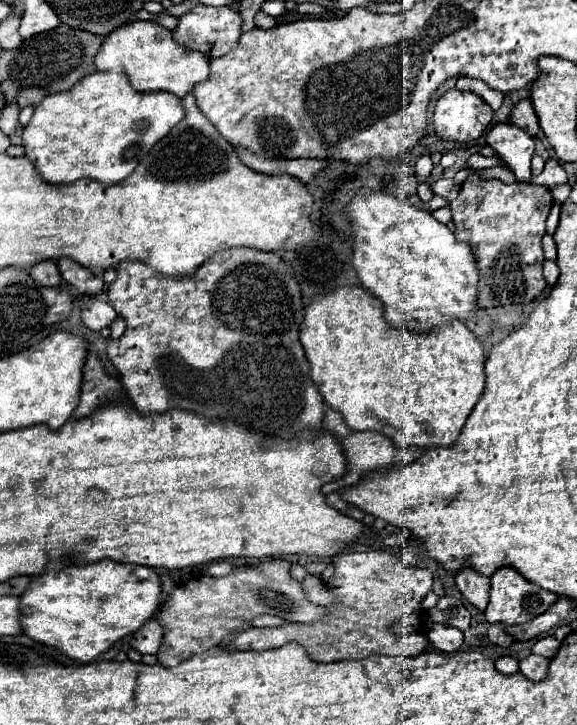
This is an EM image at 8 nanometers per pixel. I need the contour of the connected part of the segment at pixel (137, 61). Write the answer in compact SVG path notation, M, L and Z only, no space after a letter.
M132 21L112 31L96 53L94 63L98 71L126 73L136 91L170 91L178 97L184 97L194 83L208 77L208 57L180 43L176 45L172 31L154 21Z

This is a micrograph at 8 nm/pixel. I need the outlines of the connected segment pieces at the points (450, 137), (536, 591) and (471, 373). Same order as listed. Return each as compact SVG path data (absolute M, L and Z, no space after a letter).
M452 87L436 101L432 123L442 141L472 143L486 131L492 117L494 111L486 101L470 91Z
M502 567L496 569L496 573L490 577L492 579L492 587L490 587L490 603L484 611L486 621L488 623L504 623L504 625L520 625L526 623L530 619L534 619L536 615L544 613L556 599L558 595L526 581L516 569L512 567Z
M340 287L336 291L330 291L326 295L314 295L314 299L310 301L308 307L304 307L304 321L300 323L300 343L306 351L306 359L310 363L310 379L318 385L320 395L324 397L324 401L338 413L342 413L344 421L354 429L354 431L380 431L384 435L390 435L398 449L406 449L406 447L440 447L440 445L454 445L454 441L458 439L466 417L470 415L474 403L480 399L482 391L484 391L484 349L480 345L480 341L474 337L474 333L470 333L466 329L466 325L460 319L454 321L446 321L442 325L438 325L438 329L430 329L426 333L410 333L410 331L400 331L396 327L392 327L390 323L384 323L384 327L374 327L374 315L380 315L380 301L376 297L370 297L370 293L364 287Z

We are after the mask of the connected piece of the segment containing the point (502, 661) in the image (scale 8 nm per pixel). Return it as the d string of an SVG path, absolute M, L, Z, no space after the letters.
M510 655L500 657L500 659L496 659L496 669L498 669L500 673L506 673L506 675L518 673L518 661L516 661L514 657L510 657Z

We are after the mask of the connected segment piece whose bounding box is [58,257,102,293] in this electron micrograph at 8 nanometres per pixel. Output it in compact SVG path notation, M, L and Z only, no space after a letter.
M62 257L58 261L58 271L60 271L60 275L66 283L70 283L72 287L76 287L82 293L96 293L96 291L102 289L102 281L98 277L94 277L90 269L78 265L70 257Z

